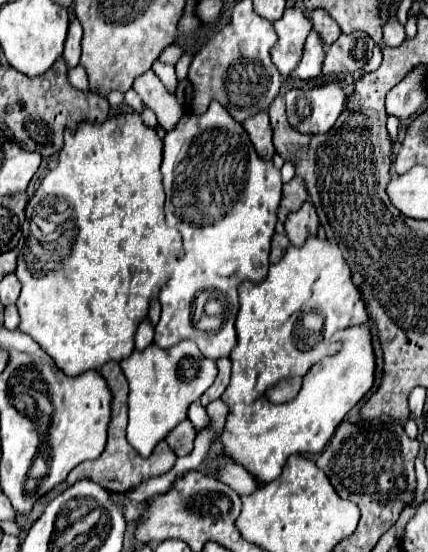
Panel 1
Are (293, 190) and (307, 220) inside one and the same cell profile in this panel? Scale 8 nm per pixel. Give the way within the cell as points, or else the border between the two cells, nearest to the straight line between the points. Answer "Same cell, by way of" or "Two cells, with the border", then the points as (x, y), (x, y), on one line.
Two cells, with the border (285, 224), (288, 215), (294, 211), (299, 211), (300, 207), (309, 200)

